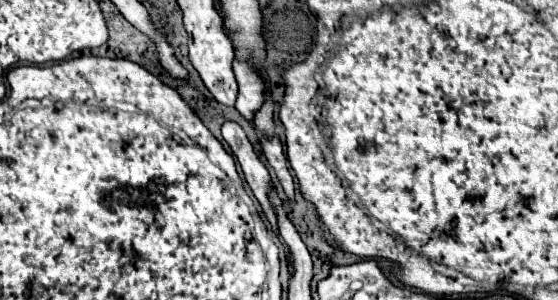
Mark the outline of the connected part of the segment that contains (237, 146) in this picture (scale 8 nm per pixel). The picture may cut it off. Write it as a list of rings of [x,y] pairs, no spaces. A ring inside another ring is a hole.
[[[226,121],[222,125],[222,135],[226,139],[226,143],[230,145],[236,161],[240,163],[242,167],[242,173],[246,177],[246,183],[250,185],[254,197],[260,201],[262,205],[262,211],[266,215],[266,219],[272,223],[272,229],[278,231],[278,221],[276,221],[276,213],[274,213],[274,207],[270,205],[268,201],[268,193],[274,189],[274,183],[270,179],[270,173],[268,169],[264,167],[264,163],[258,159],[258,155],[254,153],[246,133],[242,131],[242,127],[238,123],[232,123],[232,121]]]

